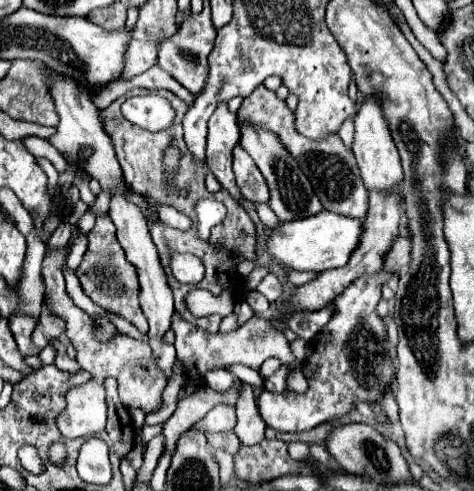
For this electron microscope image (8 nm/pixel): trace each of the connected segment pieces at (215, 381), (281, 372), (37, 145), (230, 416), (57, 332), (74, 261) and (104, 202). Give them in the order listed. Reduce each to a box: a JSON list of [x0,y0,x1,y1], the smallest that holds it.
[[206,369,238,393],[264,363,292,393],[22,137,68,171],[198,405,236,431],[32,307,64,349],[66,233,88,271],[89,191,110,216]]

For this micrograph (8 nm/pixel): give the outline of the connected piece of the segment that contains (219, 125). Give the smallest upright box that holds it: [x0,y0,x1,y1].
[206,103,244,205]

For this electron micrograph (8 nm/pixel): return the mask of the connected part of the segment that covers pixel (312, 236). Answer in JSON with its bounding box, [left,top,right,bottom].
[268,211,362,271]

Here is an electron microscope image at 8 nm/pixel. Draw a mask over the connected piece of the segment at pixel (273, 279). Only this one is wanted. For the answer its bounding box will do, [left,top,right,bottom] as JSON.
[256,274,282,303]

